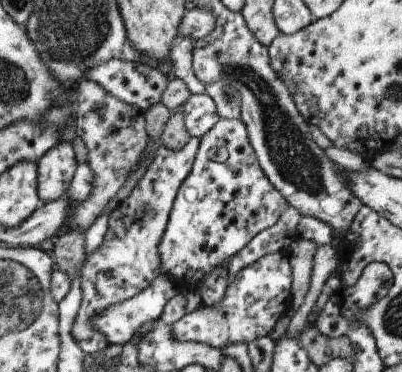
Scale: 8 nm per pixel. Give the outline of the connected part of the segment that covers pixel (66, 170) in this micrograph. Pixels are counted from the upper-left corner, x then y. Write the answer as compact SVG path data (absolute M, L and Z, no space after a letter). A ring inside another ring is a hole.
M58 142L37 162L37 192L44 202L53 202L66 194L75 170L77 159L73 145Z

